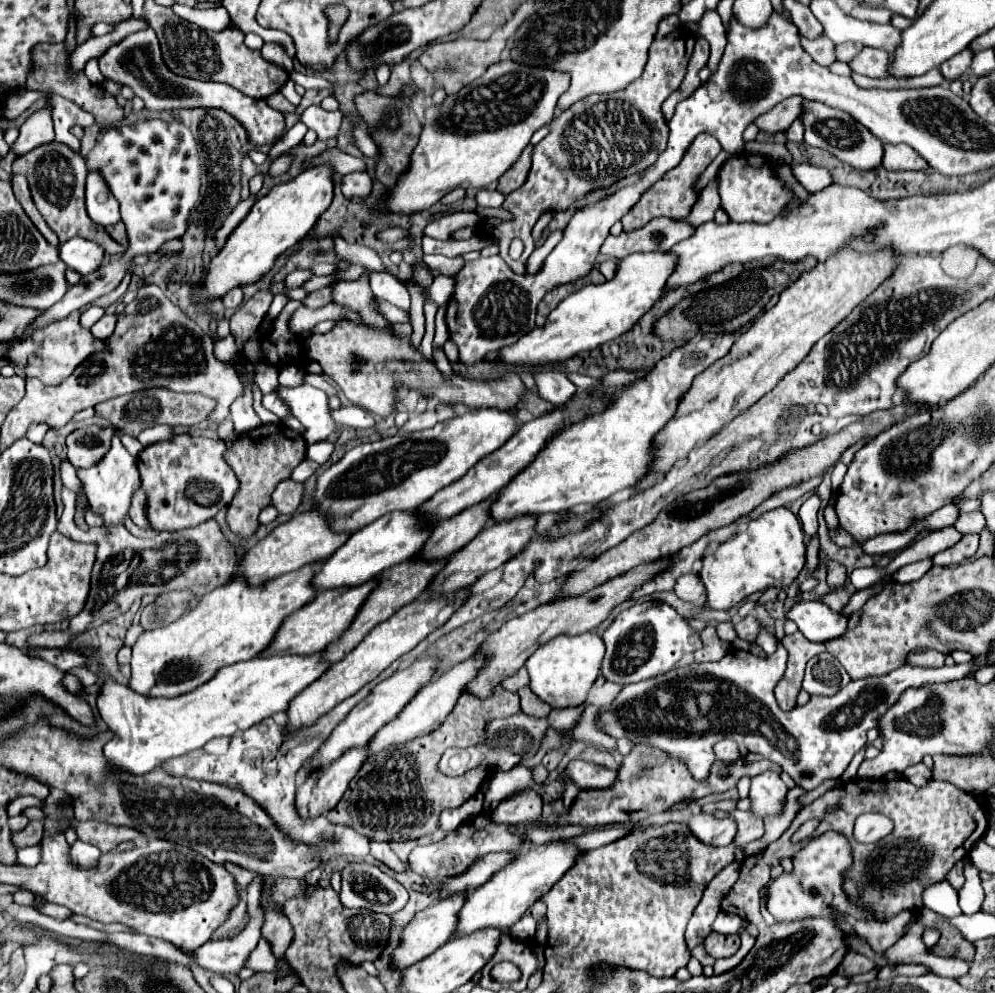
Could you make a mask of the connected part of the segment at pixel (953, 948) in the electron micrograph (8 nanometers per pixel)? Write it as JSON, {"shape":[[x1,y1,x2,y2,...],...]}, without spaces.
{"shape":[[945,924,945,932,941,932,939,942,929,948,929,952,943,956,943,958,959,958,959,960,973,960,973,946,965,938,961,938,959,930]]}

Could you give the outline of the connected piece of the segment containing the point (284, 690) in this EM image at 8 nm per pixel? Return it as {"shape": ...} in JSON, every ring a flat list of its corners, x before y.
{"shape":[[323,652,309,656,265,656,225,666,207,684,175,698,139,696,115,680,105,678,103,692,97,698,97,710,109,730,117,734,117,738,105,744,105,758,115,768,131,774,147,774,167,758,203,748,215,736,233,736,275,712,285,712,289,702,327,668,331,668,331,662,323,658]]}

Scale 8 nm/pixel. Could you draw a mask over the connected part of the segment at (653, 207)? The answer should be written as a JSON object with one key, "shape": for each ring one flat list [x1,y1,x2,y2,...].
{"shape":[[699,134,695,138,695,142,689,146,687,154,683,156,681,164,677,168,673,168,671,172,667,172,663,176,663,180,659,180,651,190,647,190,643,194,643,198,631,208,631,212,627,216,621,218,623,222,623,230,637,230,641,228,643,224,647,224,649,220,653,218,685,218,691,210,691,206,695,204,697,200,697,190,695,190,695,182,699,178,699,174,715,160,715,156,721,152,719,148,719,142,713,138,713,136,707,136,707,134]]}

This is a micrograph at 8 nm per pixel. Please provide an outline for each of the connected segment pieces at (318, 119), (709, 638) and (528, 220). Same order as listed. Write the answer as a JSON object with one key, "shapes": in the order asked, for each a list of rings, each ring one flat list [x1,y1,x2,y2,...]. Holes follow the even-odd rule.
{"shapes":[[[313,104,303,112,303,116,299,120,303,124,307,124,311,130,315,130,319,140,327,140,327,138,335,138,339,134,341,118,343,118,341,112,327,112,321,106]],[[707,626,707,628,701,632,701,640,703,640,703,648,699,648,699,650,693,654,695,662,717,662,717,660,721,660,721,658,731,650,731,646,725,644,725,642,717,636,717,632,715,632,713,626]],[[677,28,673,34,669,34,665,40,655,40,649,48,649,60,647,66,643,70,643,74,631,82,627,88,619,90,619,92,609,92,609,94,593,94,587,96,583,100,579,100,577,104,573,104,571,108,567,108,561,116,557,116,551,124,551,132,535,146,533,150,533,166,529,172,527,182,511,192,505,200,505,208,509,208,513,212,513,220,501,220,501,218,491,218,485,222,487,232,495,238,499,238,499,256,519,274,527,274,525,264,529,254,533,252,535,244,531,238,531,228,535,226,535,222,539,220,539,216,549,208,555,206,557,210,565,210,567,206,573,204,573,200,597,186,611,186,613,182,617,182,623,176,631,176,631,174,639,174,643,172,647,166,651,166,657,156,661,154,659,148,665,150,667,146,667,122,663,118,661,112,661,104,667,100,667,96,671,92,675,92,679,88,679,84,683,82,683,76,687,72,687,64,691,58,695,46,695,36,689,28],[513,238,521,238,525,242,525,252,521,256,521,260,511,260,507,250,509,250,509,240]]]}

